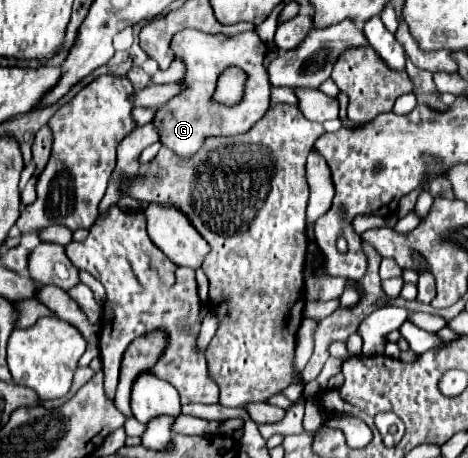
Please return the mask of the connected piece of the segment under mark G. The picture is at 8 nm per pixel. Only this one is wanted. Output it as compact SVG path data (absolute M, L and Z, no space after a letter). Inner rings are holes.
M182 30L178 32L170 48L176 60L182 60L186 66L186 74L180 80L184 90L170 98L156 110L152 124L158 128L160 144L170 148L178 156L192 156L196 154L204 140L210 136L236 136L248 132L270 108L270 86L266 74L266 58L270 60L270 48L258 38L256 32L242 32L234 36L224 34L204 34L198 30ZM226 66L238 66L248 74L248 86L240 106L220 106L210 100L212 90L216 88L216 78Z

